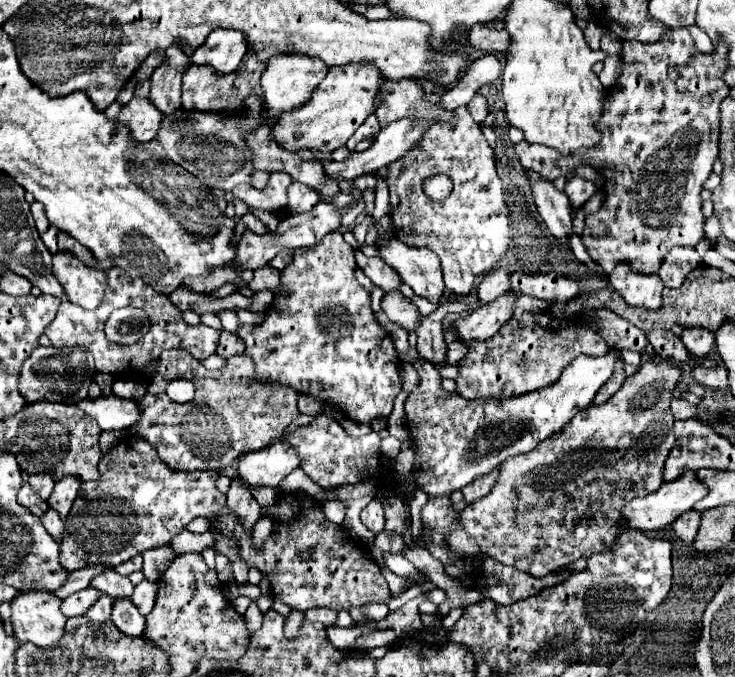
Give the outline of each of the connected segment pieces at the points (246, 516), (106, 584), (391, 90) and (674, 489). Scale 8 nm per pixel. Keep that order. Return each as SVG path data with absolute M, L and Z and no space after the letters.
M232 477L226 497L228 497L228 509L232 509L240 517L242 525L254 527L254 523L260 517L260 505L252 497L250 489L240 481L240 477Z
M108 569L108 571L100 573L98 577L94 577L94 579L90 581L90 585L92 585L94 589L100 589L102 593L106 593L106 595L110 595L110 597L130 599L132 593L134 593L134 587L132 587L130 579L118 575L114 569Z
M386 81L382 87L384 105L376 109L380 127L402 117L428 117L434 121L452 121L454 113L442 111L438 105L422 99L424 91L418 81Z
M684 473L684 477L664 483L658 491L646 495L646 497L636 497L636 499L628 501L622 509L624 523L620 525L620 529L636 529L642 533L658 531L658 529L670 525L672 521L676 521L676 517L680 517L680 513L690 511L692 505L696 501L700 501L700 497L704 497L704 485L700 485L700 481L696 481L696 473Z

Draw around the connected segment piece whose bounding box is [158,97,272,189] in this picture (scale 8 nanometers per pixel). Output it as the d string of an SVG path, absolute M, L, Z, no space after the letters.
M248 97L248 113L252 115L224 119L216 113L194 113L178 109L176 113L166 115L164 125L160 127L158 141L162 141L166 153L174 163L182 165L186 171L190 171L208 187L222 189L226 179L226 187L232 189L238 183L250 183L254 173L252 151L248 151L248 145L244 145L242 141L244 129L254 129L256 125L260 125L260 121L272 125L272 121L268 121L268 115L262 109L262 103L256 101L256 97Z

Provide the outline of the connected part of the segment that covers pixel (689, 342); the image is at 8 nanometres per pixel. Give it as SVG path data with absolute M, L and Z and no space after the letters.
M688 327L682 331L682 341L686 345L686 349L696 355L696 357L704 357L712 345L714 345L714 333L706 331L706 329L696 329L696 327Z

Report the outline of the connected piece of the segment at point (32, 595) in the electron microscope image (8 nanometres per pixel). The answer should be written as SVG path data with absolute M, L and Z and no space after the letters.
M22 591L12 601L12 623L18 643L30 641L42 649L56 647L66 625L60 603L48 591Z

